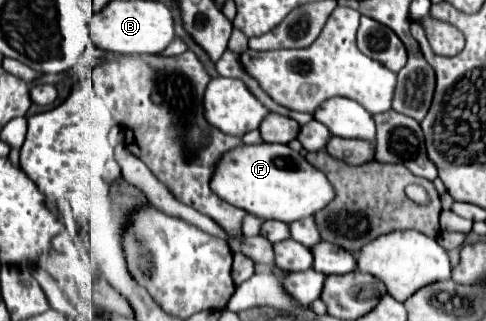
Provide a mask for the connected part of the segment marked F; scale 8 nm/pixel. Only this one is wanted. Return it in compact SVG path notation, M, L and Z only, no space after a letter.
M256 144L240 146L222 156L218 170L214 172L214 182L210 188L226 202L248 210L262 220L294 222L314 216L326 208L334 198L334 186L328 182L326 174L314 168L300 152L294 152L286 144Z

